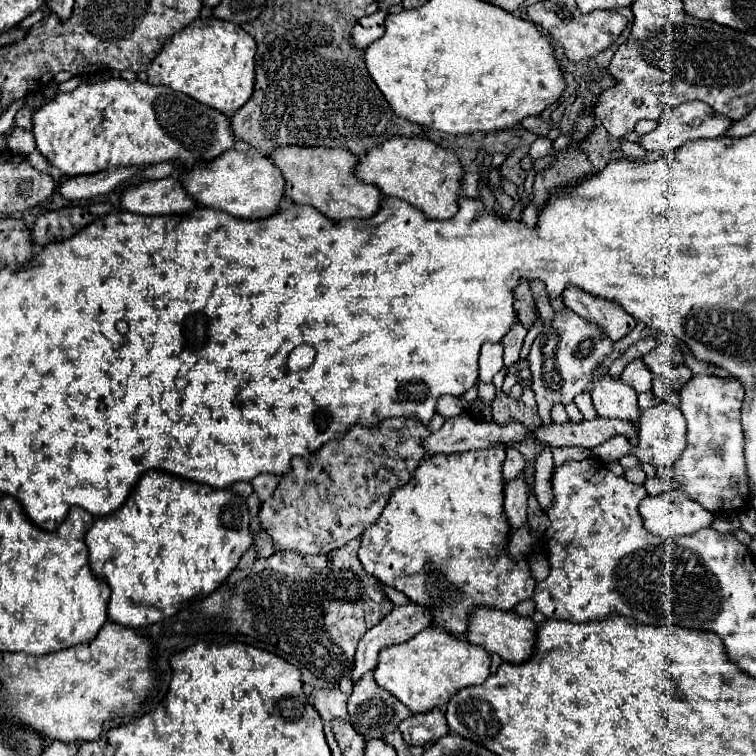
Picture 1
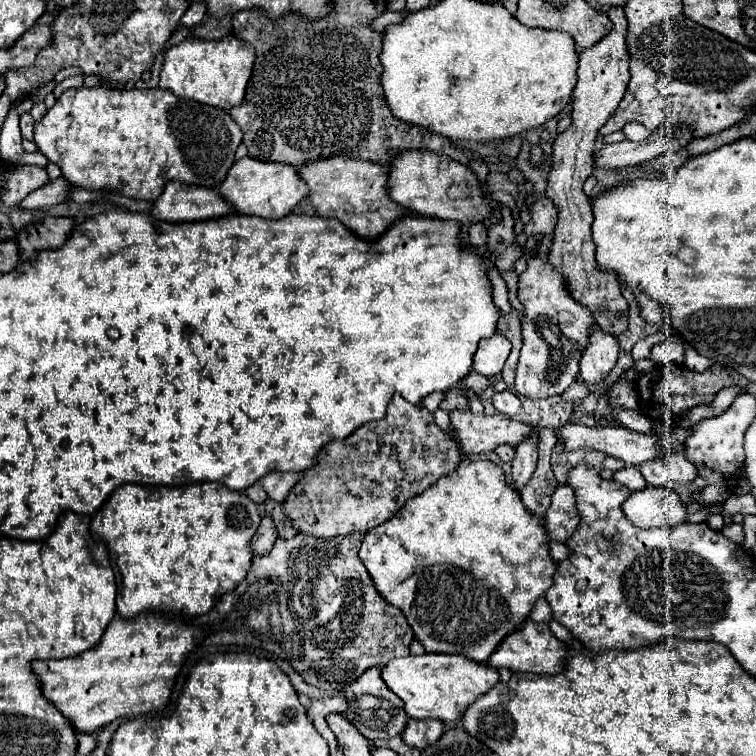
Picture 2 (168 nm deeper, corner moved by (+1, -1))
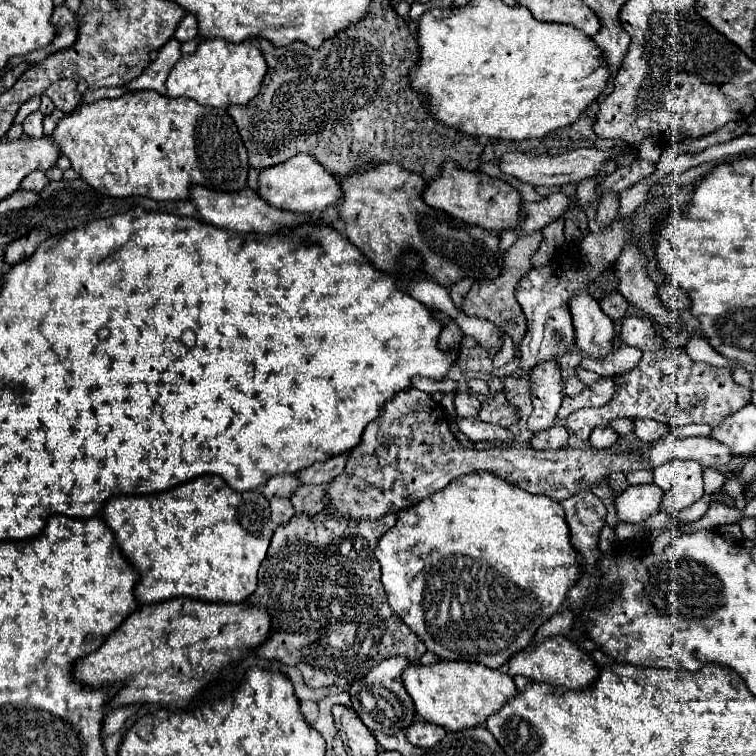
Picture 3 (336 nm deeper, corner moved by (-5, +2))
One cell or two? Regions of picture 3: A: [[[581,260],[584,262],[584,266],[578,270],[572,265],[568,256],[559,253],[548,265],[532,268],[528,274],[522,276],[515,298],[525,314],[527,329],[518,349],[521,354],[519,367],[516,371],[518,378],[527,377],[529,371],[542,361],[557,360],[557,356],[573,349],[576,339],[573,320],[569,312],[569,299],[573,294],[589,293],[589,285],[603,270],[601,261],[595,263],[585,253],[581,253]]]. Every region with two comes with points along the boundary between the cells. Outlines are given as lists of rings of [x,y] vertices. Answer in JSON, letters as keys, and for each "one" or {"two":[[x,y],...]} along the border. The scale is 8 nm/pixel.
{"A":"one"}

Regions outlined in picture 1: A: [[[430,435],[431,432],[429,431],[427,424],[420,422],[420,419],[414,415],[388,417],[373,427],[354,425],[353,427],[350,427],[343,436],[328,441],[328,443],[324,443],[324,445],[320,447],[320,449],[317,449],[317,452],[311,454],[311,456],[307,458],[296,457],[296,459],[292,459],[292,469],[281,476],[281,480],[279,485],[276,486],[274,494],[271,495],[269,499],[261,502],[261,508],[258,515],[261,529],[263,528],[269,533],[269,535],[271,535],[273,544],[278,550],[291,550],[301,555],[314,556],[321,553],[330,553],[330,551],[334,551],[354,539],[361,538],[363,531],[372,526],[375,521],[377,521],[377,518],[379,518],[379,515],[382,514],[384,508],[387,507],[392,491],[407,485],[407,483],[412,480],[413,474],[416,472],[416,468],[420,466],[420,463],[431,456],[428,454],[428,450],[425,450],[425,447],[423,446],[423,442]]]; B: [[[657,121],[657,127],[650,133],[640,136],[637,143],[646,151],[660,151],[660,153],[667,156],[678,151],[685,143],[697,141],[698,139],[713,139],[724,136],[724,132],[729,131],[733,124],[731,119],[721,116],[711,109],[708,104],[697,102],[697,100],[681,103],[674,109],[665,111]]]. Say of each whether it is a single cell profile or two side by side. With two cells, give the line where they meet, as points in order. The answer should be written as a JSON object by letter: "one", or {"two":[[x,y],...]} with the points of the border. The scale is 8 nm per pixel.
{"A":"one","B":"one"}

